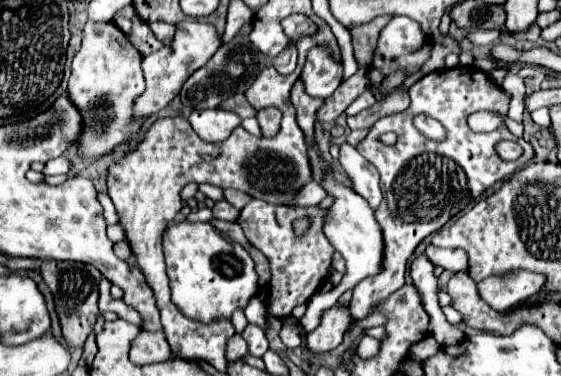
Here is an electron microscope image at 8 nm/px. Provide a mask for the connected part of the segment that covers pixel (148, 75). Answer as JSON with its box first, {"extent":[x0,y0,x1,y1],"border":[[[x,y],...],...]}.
{"extent":[135,21,223,117],"border":[[[183,21],[183,23],[179,23],[177,33],[175,33],[175,37],[171,41],[171,47],[163,47],[161,51],[151,53],[151,55],[147,55],[143,59],[147,89],[135,101],[135,115],[143,117],[143,115],[159,113],[179,93],[179,89],[187,81],[187,77],[195,69],[203,67],[211,59],[211,55],[221,47],[221,43],[223,43],[223,37],[209,23],[199,23],[199,21]]]}

